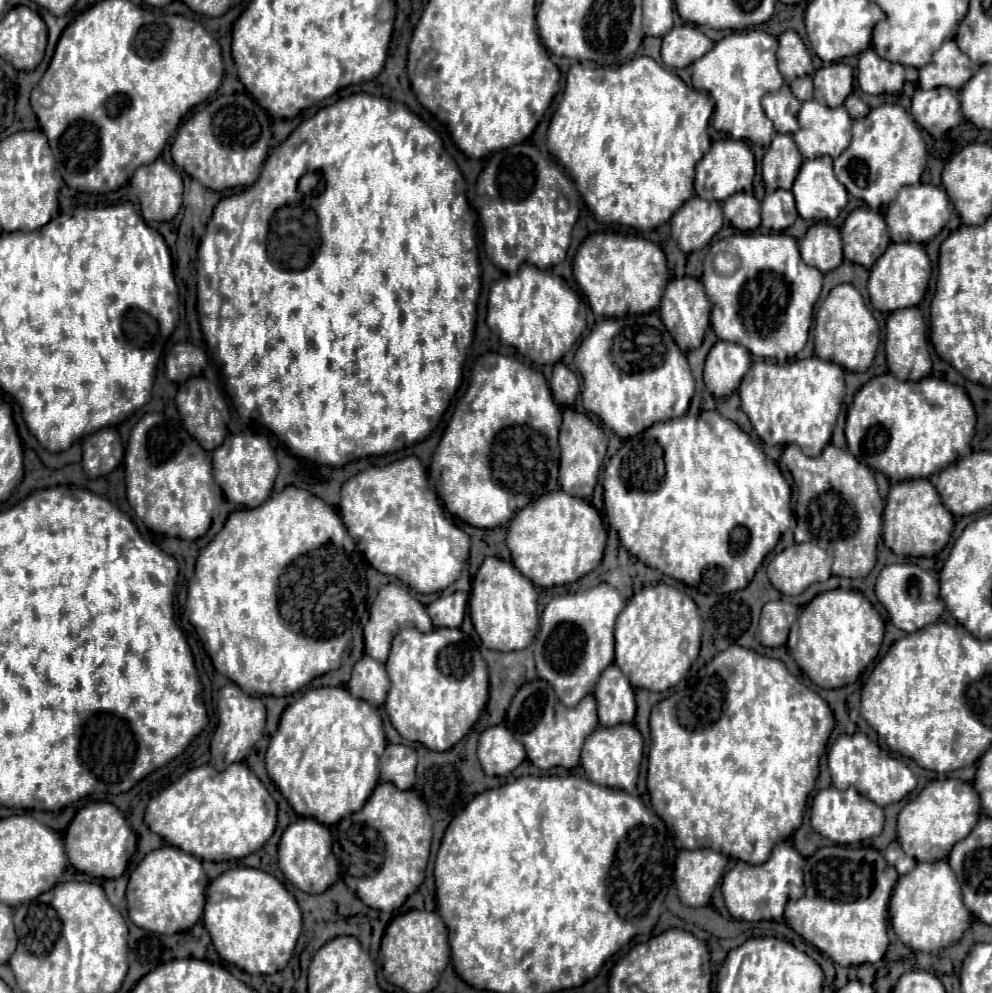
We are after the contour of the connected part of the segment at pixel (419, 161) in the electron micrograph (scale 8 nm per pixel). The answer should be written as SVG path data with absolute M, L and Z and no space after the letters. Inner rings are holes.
M367 93L352 94L318 110L316 116L304 120L280 146L288 148L276 148L268 156L256 184L218 202L198 248L198 316L210 354L216 354L212 360L218 368L222 364L220 374L224 370L226 392L244 422L248 422L248 416L260 418L260 424L274 432L292 454L326 466L340 468L354 458L380 456L400 450L406 444L422 442L440 422L450 398L460 386L462 364L474 336L476 301L481 287L476 250L478 219L466 199L464 178L452 156L444 150L440 136L420 116L402 102ZM300 186L316 186L316 190L300 192Z

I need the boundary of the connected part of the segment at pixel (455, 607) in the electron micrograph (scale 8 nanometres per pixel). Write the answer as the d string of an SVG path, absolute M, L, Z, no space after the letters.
M454 592L450 596L440 596L432 604L428 604L428 614L436 628L460 628L464 612L466 612L468 594Z

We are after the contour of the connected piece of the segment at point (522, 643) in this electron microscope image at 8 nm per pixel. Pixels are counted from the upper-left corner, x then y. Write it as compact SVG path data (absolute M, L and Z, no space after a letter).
M486 558L474 576L470 592L470 618L482 640L490 650L512 652L524 650L536 636L538 612L536 612L538 592L534 584L520 574L520 570L500 558Z

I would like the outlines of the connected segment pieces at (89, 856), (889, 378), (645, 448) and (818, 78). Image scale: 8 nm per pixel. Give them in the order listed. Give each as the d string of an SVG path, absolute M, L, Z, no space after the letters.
M94 802L76 812L64 838L70 864L92 878L118 878L124 874L128 858L136 850L136 834L128 826L122 812L110 802Z
M882 374L868 380L856 392L854 404L846 416L846 442L856 460L886 474L892 482L902 482L908 478L928 478L970 454L974 424L974 406L962 386L932 376L918 382L902 382L892 374Z
M700 412L698 416L686 414L686 416L676 418L676 420L666 420L660 424L654 424L652 428L644 430L642 434L624 440L622 448L608 460L608 464L604 468L603 489L604 509L606 518L608 518L608 526L618 532L620 544L632 556L642 560L646 566L652 566L652 568L664 572L666 576L672 576L672 578L676 578L688 586L694 586L694 588L704 586L704 594L728 594L728 592L736 592L736 590L746 588L748 582L752 580L754 572L762 564L764 556L776 548L782 532L796 523L790 504L790 486L786 484L776 462L768 460L764 456L762 448L756 448L754 442L750 440L750 436L744 434L736 422L720 416L718 412Z
M836 62L822 66L814 74L814 98L830 108L842 106L846 96L852 92L852 68L848 64Z

